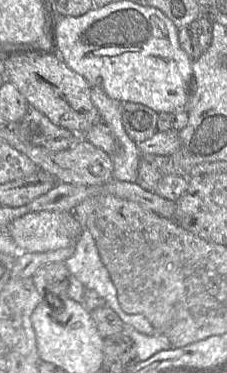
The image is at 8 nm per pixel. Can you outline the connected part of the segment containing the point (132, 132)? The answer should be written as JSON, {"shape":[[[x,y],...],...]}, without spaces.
{"shape":[[[122,102],[124,129],[136,144],[153,137],[157,132],[158,113],[151,108],[131,102]]]}

